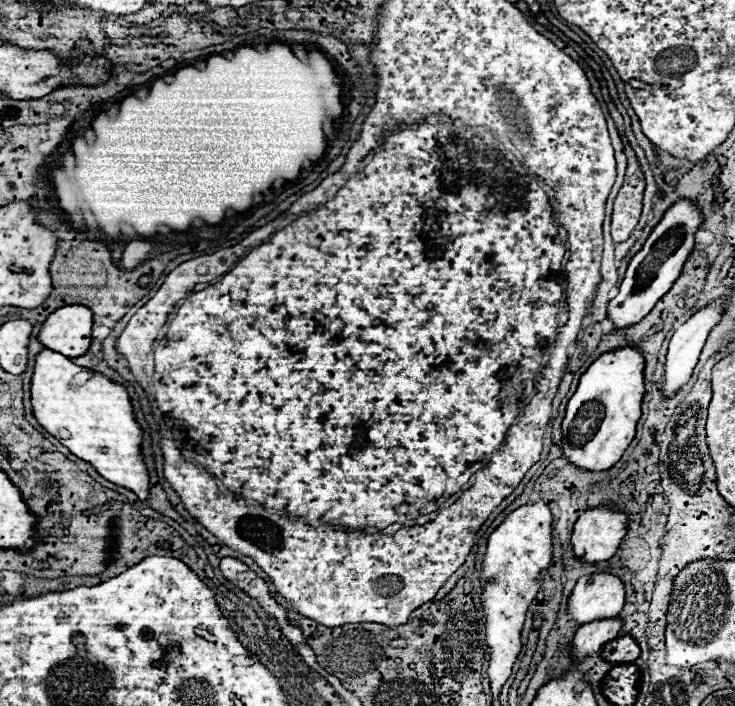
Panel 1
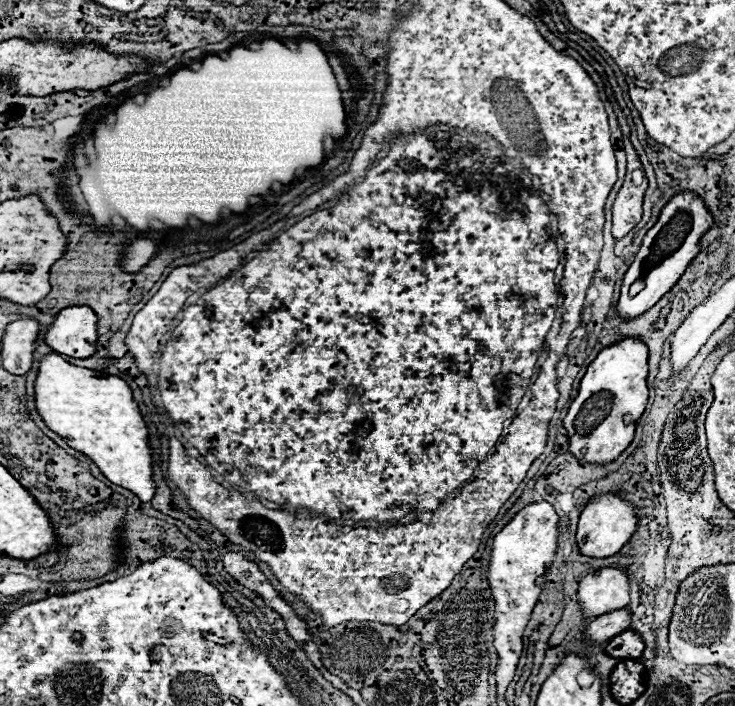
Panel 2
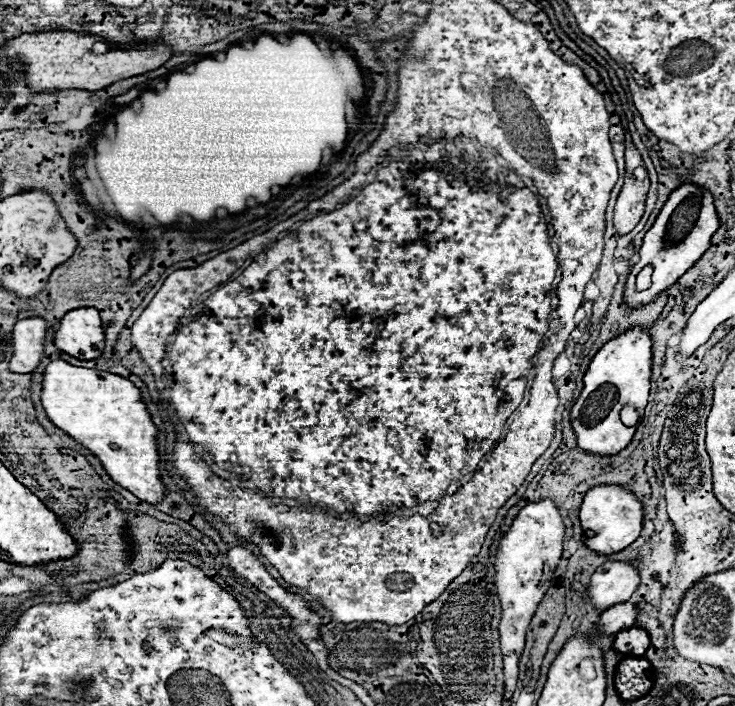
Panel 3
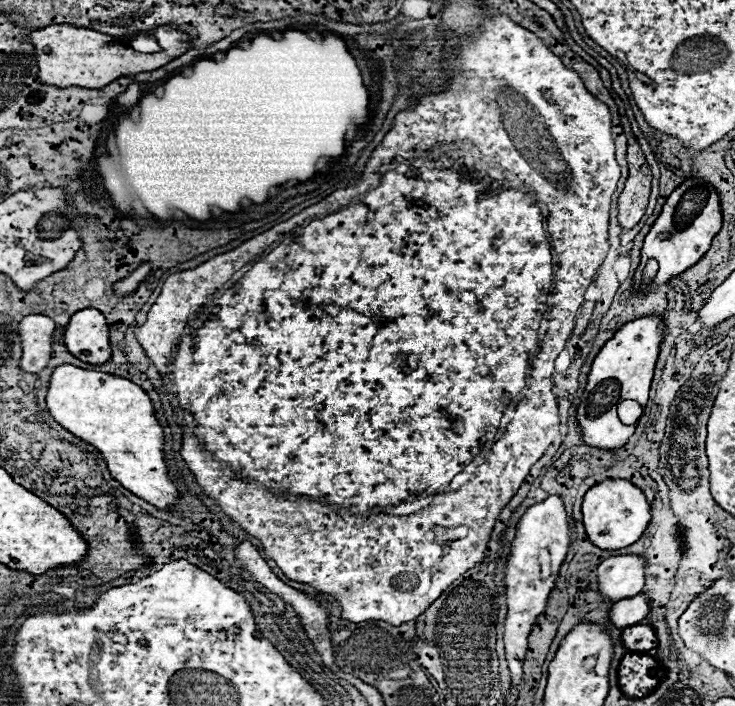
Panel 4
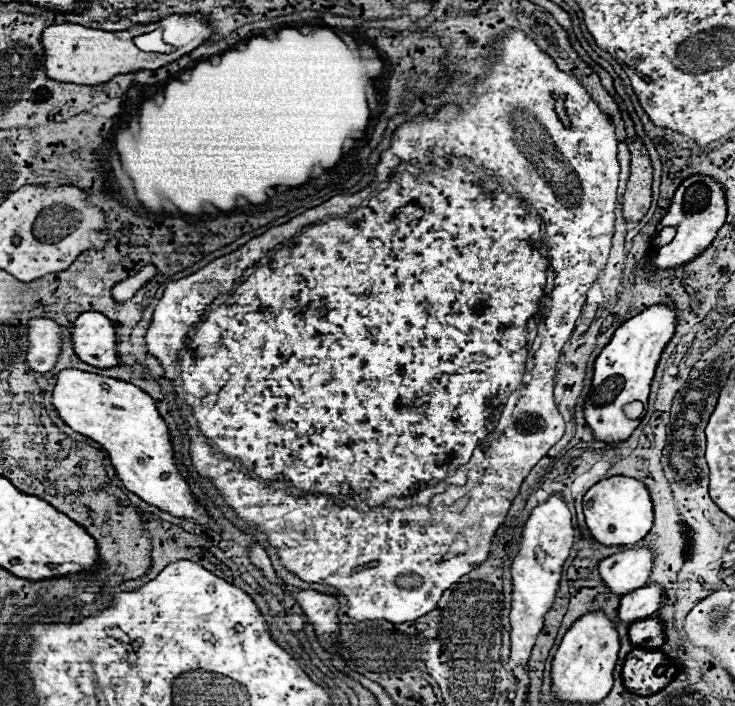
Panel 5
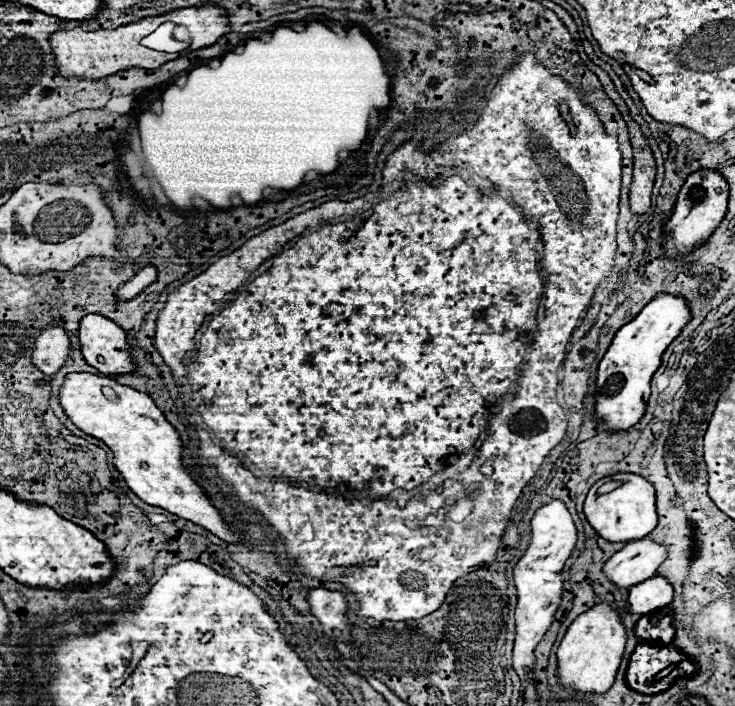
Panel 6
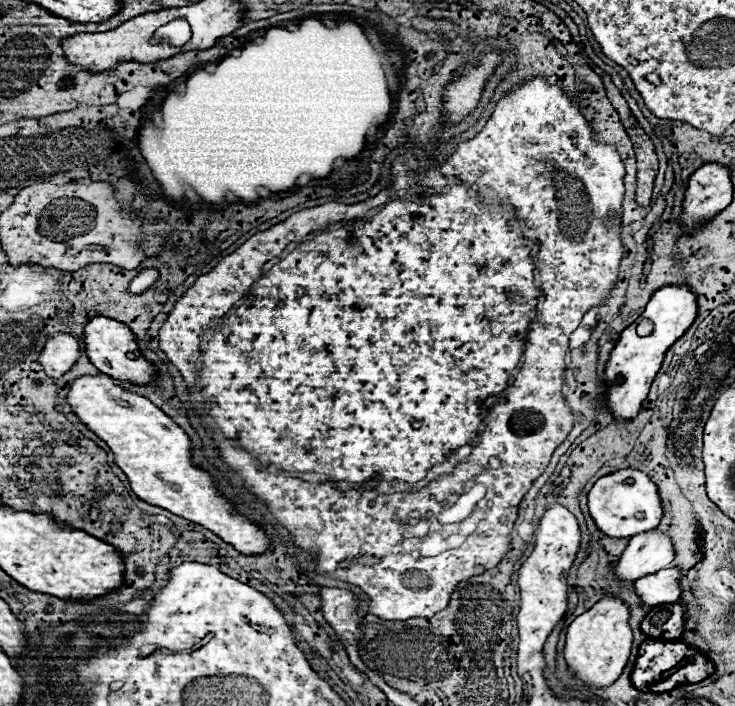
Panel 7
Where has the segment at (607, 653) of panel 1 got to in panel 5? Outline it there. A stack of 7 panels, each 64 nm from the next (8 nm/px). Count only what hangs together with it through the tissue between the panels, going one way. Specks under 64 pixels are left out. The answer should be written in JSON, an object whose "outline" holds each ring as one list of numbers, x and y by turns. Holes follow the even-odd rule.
{"outline":[[646,618,642,622,632,622,628,628,628,638,634,648,660,648,664,644,662,620]]}

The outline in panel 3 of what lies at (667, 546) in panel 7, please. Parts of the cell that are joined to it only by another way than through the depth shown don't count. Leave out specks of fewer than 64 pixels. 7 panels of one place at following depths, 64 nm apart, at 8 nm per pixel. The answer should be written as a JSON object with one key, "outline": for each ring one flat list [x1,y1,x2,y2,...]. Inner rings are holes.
{"outline":[[606,562,590,578,586,588,588,600,596,610,608,610,628,602,638,588,638,572,626,562]]}

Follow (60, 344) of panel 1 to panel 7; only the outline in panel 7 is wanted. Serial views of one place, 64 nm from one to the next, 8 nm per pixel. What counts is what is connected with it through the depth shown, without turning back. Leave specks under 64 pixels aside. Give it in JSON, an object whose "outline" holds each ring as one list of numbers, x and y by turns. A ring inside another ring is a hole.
{"outline":[[104,316,90,318,84,326,84,344,86,344,86,354,88,354,90,362,106,376,112,376,118,380,128,380,134,384,146,384,156,378,154,366,140,354,136,336,130,332,130,328,126,328,118,320,104,318]]}

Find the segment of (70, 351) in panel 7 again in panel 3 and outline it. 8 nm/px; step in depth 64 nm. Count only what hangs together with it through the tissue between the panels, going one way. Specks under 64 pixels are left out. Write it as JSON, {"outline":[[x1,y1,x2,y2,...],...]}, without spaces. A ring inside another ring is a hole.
{"outline":[[32,316,22,318,12,328,12,358,8,368,16,374,30,374,42,360,46,320]]}

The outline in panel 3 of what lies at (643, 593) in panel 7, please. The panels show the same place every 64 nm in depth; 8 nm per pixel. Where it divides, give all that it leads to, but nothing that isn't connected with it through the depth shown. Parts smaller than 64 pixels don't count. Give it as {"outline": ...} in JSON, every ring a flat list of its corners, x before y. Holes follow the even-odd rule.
{"outline":[[624,602,622,606,614,606,610,610,604,610,598,620,598,632,602,636,618,634,622,630,628,630,636,622,636,606,632,602]]}

